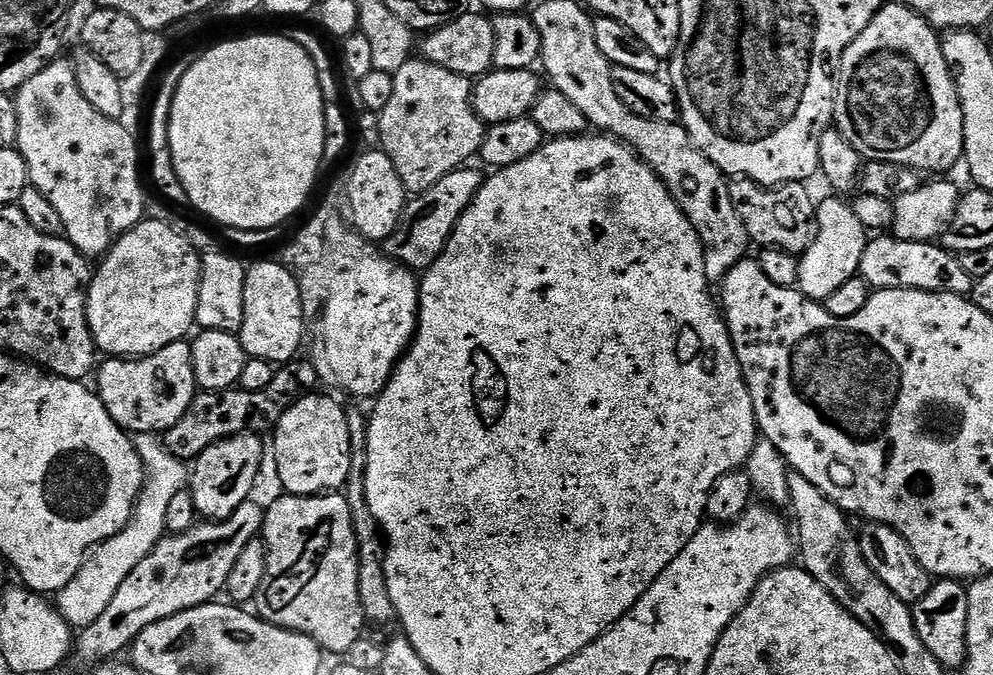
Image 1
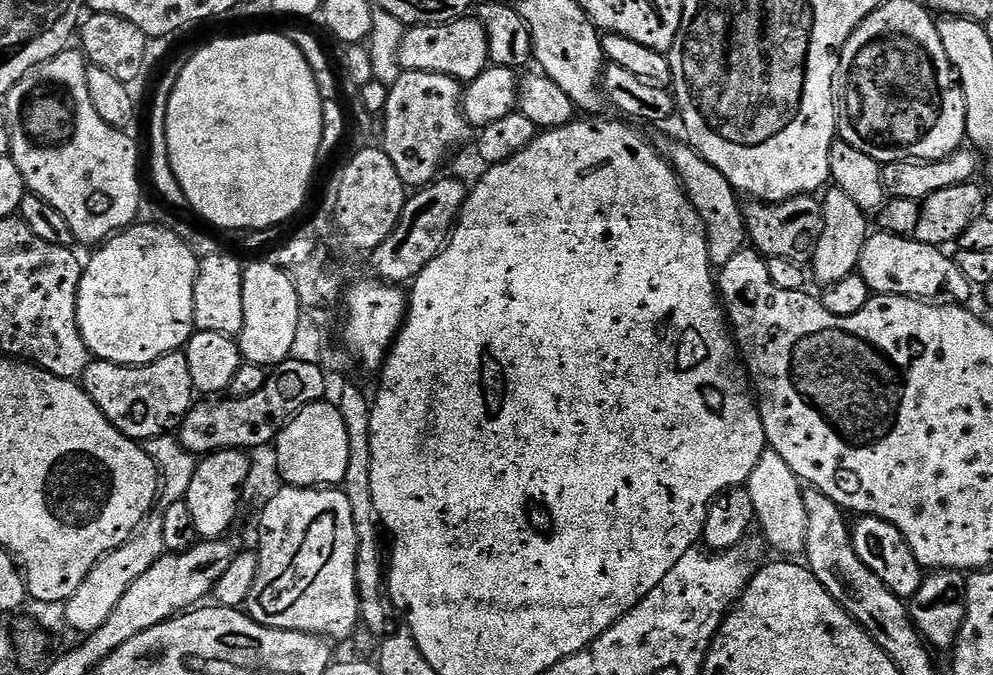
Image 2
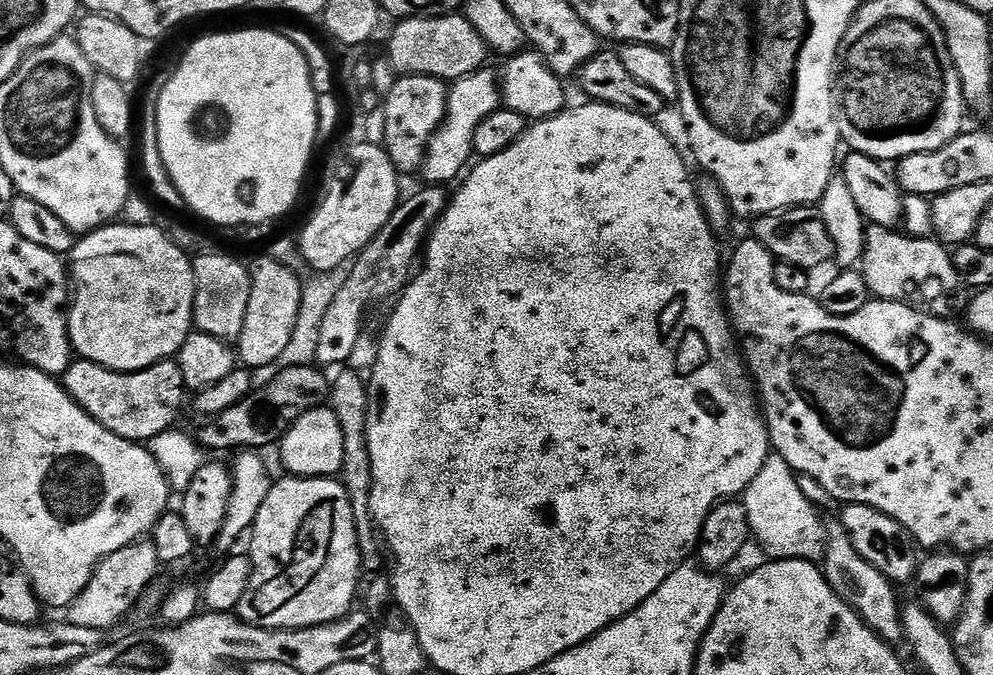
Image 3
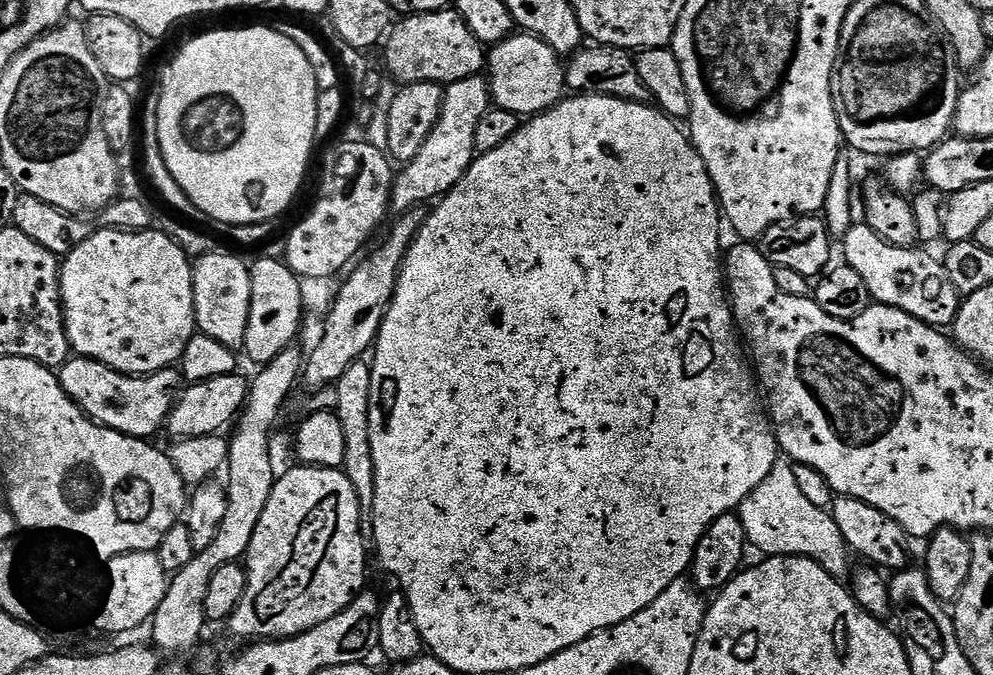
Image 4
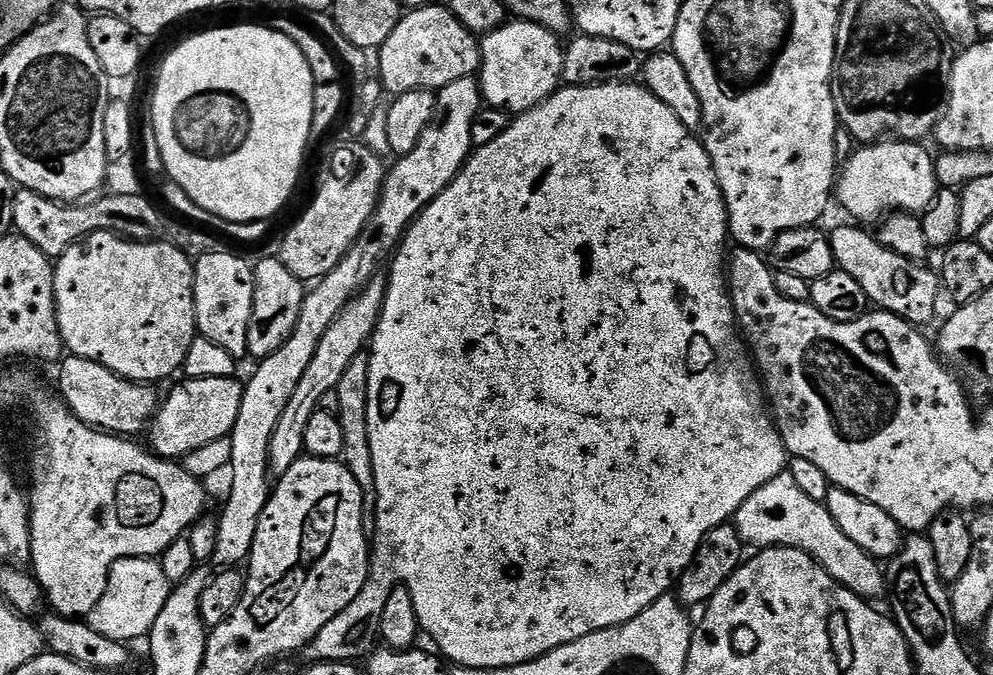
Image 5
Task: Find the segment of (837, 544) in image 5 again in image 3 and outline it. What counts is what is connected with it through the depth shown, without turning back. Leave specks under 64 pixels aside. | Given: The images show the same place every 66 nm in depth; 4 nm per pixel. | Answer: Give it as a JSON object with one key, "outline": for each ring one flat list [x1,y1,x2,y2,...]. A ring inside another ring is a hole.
{"outline":[[769,454,758,478,742,494,742,503,748,515,752,536,764,547,765,557,774,560,811,560,824,559,826,543,826,524,816,513,814,505,808,501,804,488,799,484,797,473,786,462,786,458]]}

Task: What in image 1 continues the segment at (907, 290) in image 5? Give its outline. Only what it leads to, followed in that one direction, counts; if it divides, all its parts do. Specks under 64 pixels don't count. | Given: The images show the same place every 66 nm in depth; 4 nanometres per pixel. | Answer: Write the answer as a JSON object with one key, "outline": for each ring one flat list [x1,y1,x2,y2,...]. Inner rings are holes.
{"outline":[[880,234,869,239,859,275,872,290,901,288,967,297,974,287,972,276,962,270,959,259,949,249,936,242,923,244,917,240,899,240,894,234]]}

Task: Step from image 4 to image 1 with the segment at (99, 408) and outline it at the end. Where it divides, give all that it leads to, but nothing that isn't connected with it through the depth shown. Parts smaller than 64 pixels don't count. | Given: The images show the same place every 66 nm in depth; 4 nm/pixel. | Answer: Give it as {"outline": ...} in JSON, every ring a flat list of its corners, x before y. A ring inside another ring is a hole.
{"outline":[[187,339,174,342,162,350,149,356,139,358,108,358,99,365,100,388,98,395,100,401,106,406,110,418,129,434,150,432,163,434,174,427,188,412,189,406,198,395,196,379,194,378,194,358,192,346]]}

